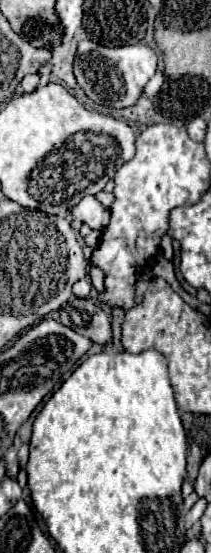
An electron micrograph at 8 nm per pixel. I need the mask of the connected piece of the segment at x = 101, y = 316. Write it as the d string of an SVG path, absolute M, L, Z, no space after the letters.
M70 299L60 309L60 323L74 329L76 333L92 339L94 343L112 343L112 329L108 313L92 299Z

